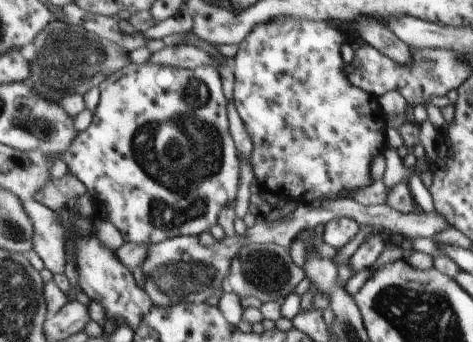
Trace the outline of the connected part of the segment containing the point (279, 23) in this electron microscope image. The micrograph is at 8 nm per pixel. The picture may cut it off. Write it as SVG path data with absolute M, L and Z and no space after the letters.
M280 17L262 23L253 29L239 43L239 49L232 58L232 70L234 73L234 105L238 115L244 121L246 131L252 139L253 149L250 153L250 159L254 169L256 182L266 189L267 193L284 196L288 199L295 200L297 203L312 203L325 199L350 199L350 193L356 189L364 189L368 185L374 183L374 179L370 177L370 165L376 153L380 153L380 149L384 147L384 115L382 109L378 105L378 99L373 94L368 94L360 86L349 80L349 75L344 75L342 67L344 61L340 57L340 45L344 41L344 35L330 23L326 21L312 21L312 19L302 19L302 17Z

